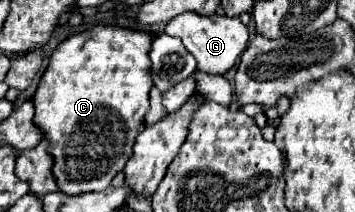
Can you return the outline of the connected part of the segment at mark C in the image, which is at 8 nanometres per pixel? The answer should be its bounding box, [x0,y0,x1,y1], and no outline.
[33,26,153,196]

